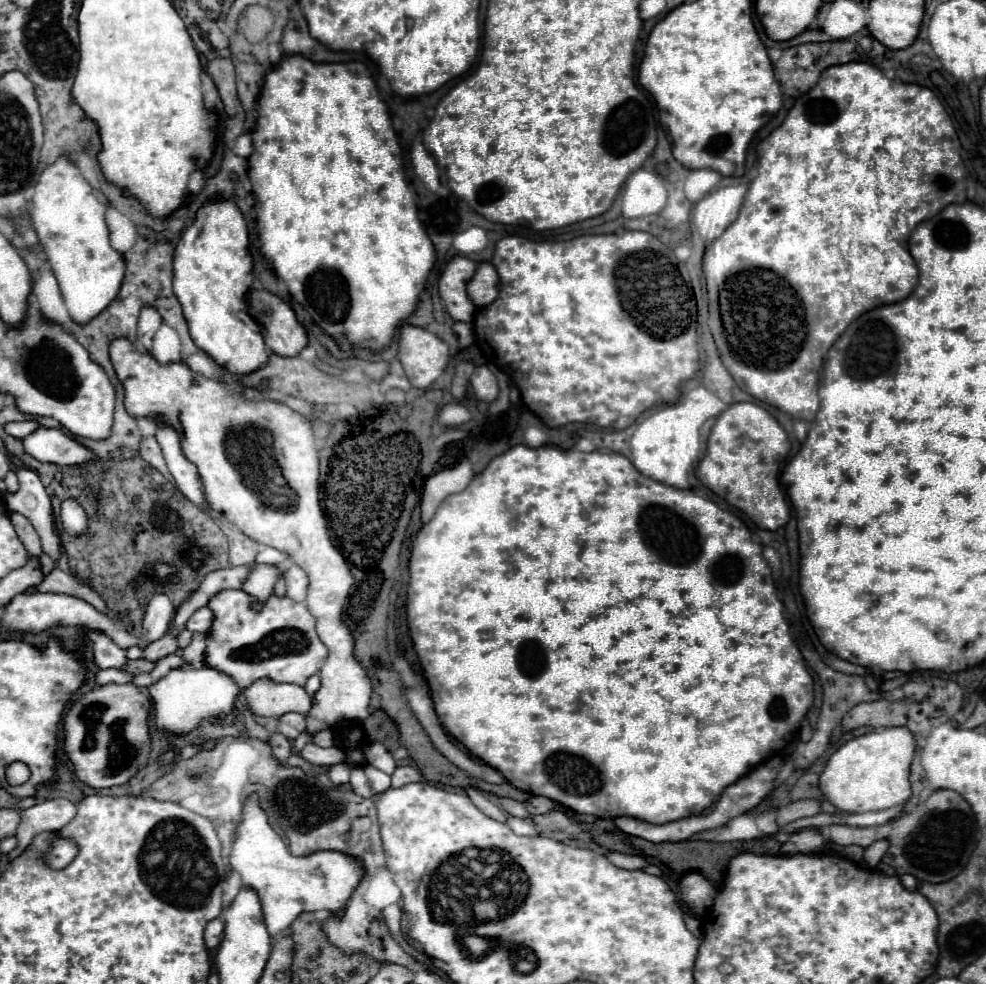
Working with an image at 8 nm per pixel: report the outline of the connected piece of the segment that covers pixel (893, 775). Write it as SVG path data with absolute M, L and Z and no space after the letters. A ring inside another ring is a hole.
M906 727L876 729L844 743L836 753L830 755L822 775L820 791L824 797L844 813L866 813L882 811L894 805L906 803L910 797L910 763L914 757L914 737Z

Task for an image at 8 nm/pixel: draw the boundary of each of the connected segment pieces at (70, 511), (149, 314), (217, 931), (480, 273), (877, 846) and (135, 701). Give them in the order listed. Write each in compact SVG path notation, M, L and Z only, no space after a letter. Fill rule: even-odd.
M68 499L68 501L62 503L62 515L60 515L60 519L62 519L64 529L70 535L82 535L86 531L86 527L88 527L88 517L86 517L84 509L76 501L72 501L72 499Z
M144 307L138 319L138 343L146 347L146 351L152 351L154 333L162 325L162 317L154 307Z
M214 919L206 925L204 931L204 941L208 949L218 949L218 945L222 943L222 933L224 933L224 923L220 919Z
M482 263L476 271L476 275L472 277L472 281L468 283L468 297L474 305L478 307L486 307L490 305L500 291L500 281L498 281L498 273L490 263Z
M882 839L882 841L874 841L870 847L866 847L864 851L864 861L870 865L870 867L876 867L880 861L882 861L882 855L888 851L888 841Z
M110 683L82 695L64 719L64 751L76 767L76 777L94 789L102 789L126 783L140 767L144 767L150 755L150 711L152 703L148 695L140 693L134 685Z

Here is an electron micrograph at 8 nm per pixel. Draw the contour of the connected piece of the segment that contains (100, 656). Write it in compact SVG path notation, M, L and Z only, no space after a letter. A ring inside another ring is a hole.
M90 633L90 639L94 641L94 661L100 669L124 669L128 663L126 659L126 649L118 647L108 635L104 633Z

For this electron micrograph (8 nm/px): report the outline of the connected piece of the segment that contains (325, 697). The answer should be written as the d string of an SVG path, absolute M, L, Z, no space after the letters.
M114 339L110 343L110 359L124 387L124 407L132 417L160 419L174 427L178 433L184 429L182 453L198 467L204 483L204 493L208 505L222 515L228 523L236 525L250 539L270 545L286 553L310 579L306 607L316 617L316 631L320 641L328 647L330 655L320 669L322 685L314 695L314 707L308 713L308 733L318 733L322 729L332 729L338 721L364 721L373 708L371 695L373 685L364 668L353 655L354 638L342 620L348 592L354 586L350 565L341 549L332 545L328 523L320 505L320 483L318 483L318 451L314 445L314 433L304 415L282 407L278 401L244 401L238 395L238 383L218 383L194 373L184 363L158 363L150 353L136 353L128 339Z

